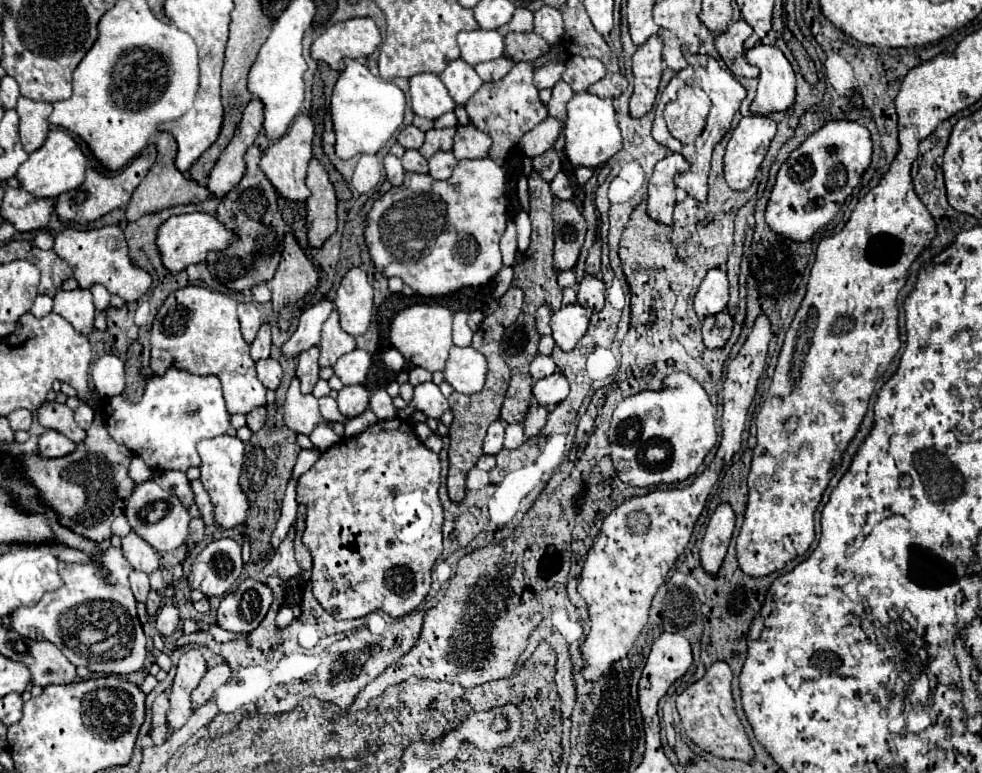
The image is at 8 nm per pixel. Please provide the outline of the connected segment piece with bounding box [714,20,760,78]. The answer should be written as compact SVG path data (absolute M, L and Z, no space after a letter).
M738 20L738 22L732 22L726 32L722 32L714 38L714 46L716 46L720 58L724 60L724 64L736 76L756 78L760 70L756 66L750 66L744 58L744 42L750 34L752 34L752 26L748 26L744 20Z

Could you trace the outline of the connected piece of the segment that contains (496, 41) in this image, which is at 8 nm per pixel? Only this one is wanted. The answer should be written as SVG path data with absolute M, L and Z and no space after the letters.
M472 30L458 34L462 60L470 66L496 60L504 54L504 38L496 30Z

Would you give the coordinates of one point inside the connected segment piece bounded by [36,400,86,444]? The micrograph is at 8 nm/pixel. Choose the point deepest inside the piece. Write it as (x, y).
(59, 417)

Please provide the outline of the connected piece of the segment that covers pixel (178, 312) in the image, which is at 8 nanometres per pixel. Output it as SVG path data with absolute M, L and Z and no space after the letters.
M186 286L186 288L172 292L164 300L162 308L158 310L154 326L152 326L150 368L156 376L162 376L172 366L176 366L178 370L188 370L190 374L216 374L222 382L222 394L226 400L226 410L230 414L248 414L252 408L266 404L266 398L264 398L266 388L256 378L254 360L250 358L250 346L244 342L244 338L240 334L236 304L238 302L234 298L220 294L220 292L212 292L208 288L202 288L202 286Z

